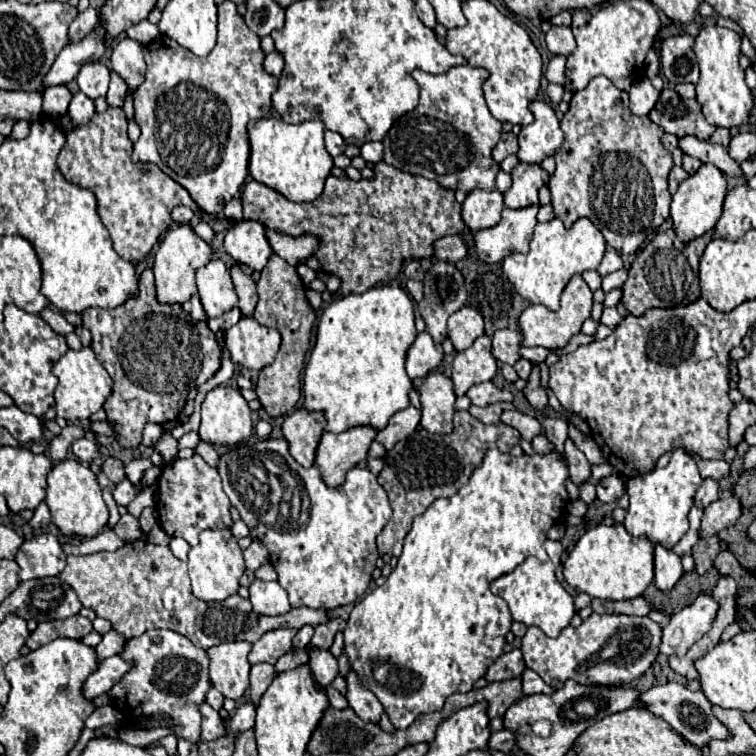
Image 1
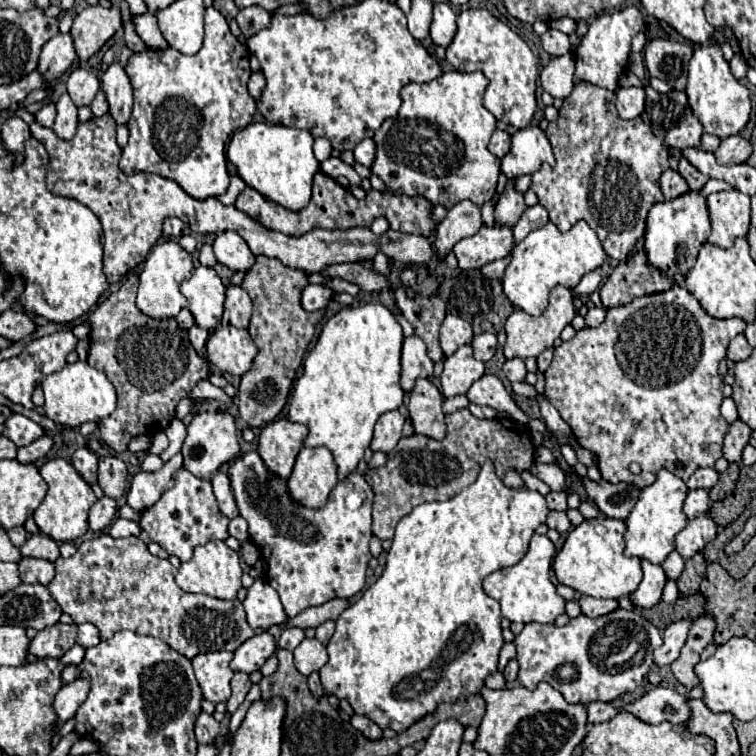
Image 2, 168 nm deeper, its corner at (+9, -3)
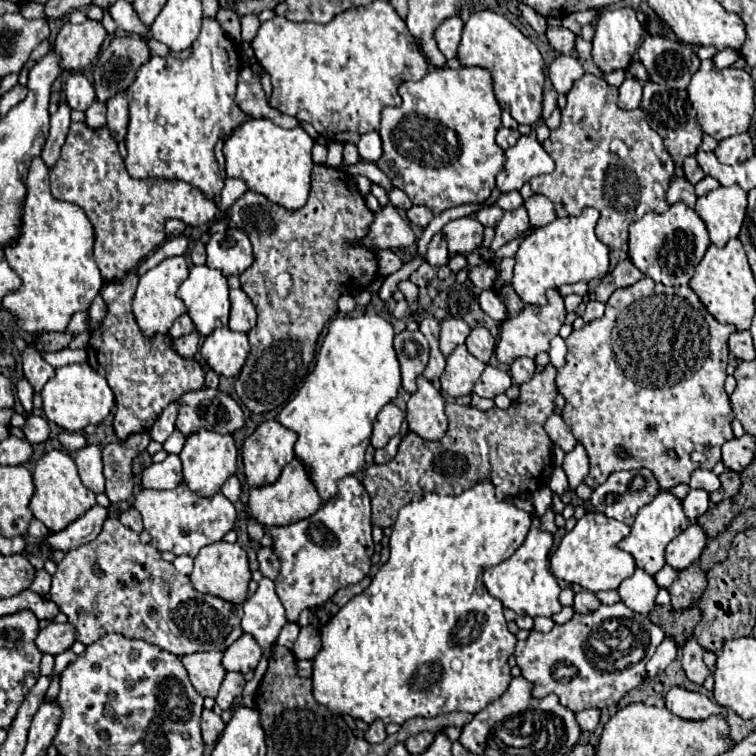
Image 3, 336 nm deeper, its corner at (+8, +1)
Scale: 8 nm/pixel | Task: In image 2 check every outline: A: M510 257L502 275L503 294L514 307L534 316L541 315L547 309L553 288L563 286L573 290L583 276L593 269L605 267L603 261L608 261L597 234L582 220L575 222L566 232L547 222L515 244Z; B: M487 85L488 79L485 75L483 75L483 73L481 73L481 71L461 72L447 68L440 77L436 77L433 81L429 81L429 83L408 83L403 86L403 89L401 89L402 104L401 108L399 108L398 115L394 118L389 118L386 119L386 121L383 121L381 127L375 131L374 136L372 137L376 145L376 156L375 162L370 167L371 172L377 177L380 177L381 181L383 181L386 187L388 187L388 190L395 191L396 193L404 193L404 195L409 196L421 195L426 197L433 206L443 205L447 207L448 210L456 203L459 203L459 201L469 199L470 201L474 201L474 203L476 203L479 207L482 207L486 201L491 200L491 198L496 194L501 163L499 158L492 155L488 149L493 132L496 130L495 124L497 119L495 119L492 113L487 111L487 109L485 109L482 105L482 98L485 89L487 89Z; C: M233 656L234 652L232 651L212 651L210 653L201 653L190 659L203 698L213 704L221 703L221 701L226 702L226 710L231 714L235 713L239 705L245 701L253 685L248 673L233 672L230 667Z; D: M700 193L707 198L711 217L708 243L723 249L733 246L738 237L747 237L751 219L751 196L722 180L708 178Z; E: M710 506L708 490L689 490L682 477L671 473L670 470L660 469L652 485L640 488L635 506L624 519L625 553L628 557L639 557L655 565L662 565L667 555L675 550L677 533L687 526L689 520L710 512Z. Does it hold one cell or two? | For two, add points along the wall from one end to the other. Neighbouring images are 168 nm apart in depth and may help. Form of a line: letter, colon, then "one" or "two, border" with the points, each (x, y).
A: one
B: one
C: two, border (234, 672), (230, 681), (230, 695), (226, 702)
D: two, border (733, 190), (711, 192), (706, 197)
E: two, border (689, 490), (684, 498), (682, 507), (682, 511), (689, 519)

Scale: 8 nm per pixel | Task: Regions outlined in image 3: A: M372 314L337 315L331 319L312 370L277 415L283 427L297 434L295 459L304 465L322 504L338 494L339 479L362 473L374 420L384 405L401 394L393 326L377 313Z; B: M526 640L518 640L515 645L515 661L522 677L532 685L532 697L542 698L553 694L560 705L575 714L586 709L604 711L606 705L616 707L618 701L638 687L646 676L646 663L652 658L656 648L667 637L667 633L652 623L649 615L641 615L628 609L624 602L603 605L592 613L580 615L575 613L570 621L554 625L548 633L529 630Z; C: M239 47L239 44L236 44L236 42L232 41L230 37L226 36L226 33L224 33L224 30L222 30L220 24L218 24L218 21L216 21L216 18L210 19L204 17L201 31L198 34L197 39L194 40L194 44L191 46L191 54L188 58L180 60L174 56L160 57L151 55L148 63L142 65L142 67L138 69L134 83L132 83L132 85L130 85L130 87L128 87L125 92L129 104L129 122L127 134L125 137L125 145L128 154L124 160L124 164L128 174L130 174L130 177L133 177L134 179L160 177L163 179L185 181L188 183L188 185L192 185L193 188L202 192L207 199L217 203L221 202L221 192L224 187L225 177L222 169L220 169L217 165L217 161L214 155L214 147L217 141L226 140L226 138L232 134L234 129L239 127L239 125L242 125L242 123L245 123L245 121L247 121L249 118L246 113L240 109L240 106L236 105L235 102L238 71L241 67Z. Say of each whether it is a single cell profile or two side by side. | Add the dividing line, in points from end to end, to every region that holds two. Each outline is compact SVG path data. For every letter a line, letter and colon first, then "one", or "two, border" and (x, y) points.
A: one
B: one
C: one

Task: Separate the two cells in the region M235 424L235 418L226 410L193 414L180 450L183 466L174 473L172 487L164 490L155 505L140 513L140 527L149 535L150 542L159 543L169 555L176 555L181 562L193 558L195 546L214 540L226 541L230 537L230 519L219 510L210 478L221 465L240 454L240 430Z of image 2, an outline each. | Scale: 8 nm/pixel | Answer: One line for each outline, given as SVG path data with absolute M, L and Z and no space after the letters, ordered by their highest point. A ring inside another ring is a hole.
M226 410L201 411L193 414L192 421L186 426L187 433L180 450L183 466L197 477L210 480L221 465L232 461L240 454L240 430L235 424L235 418Z
M185 466L174 473L172 487L164 490L159 501L140 513L140 527L150 537L150 542L159 543L169 555L176 555L181 562L193 558L195 546L209 541L226 541L230 519L219 510L212 491L211 481L190 473Z

